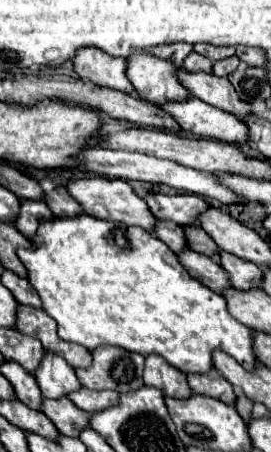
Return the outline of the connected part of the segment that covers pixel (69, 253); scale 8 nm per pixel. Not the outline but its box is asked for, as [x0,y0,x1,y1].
[17,213,255,373]

